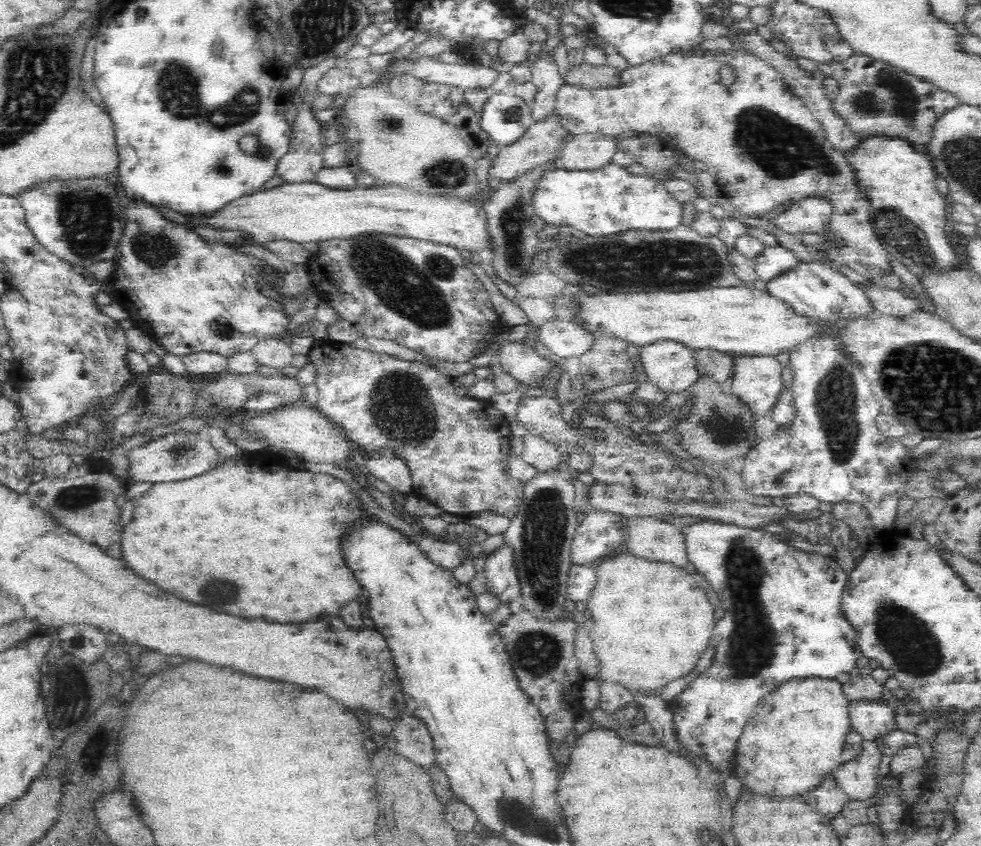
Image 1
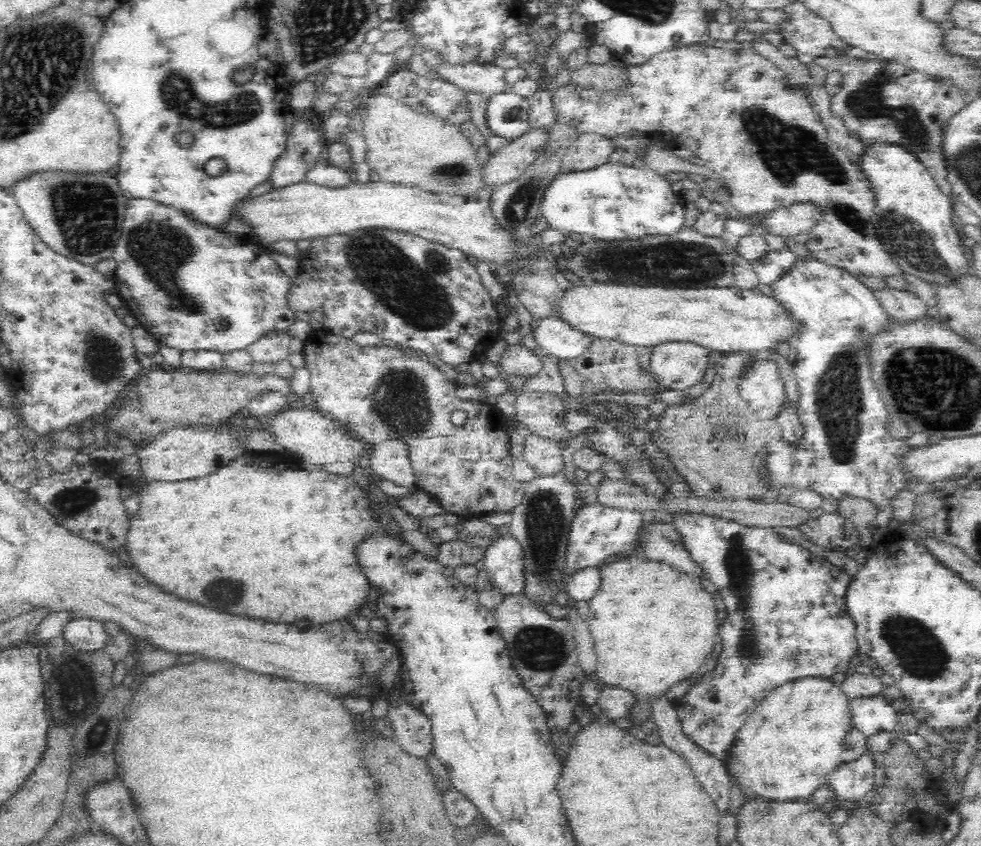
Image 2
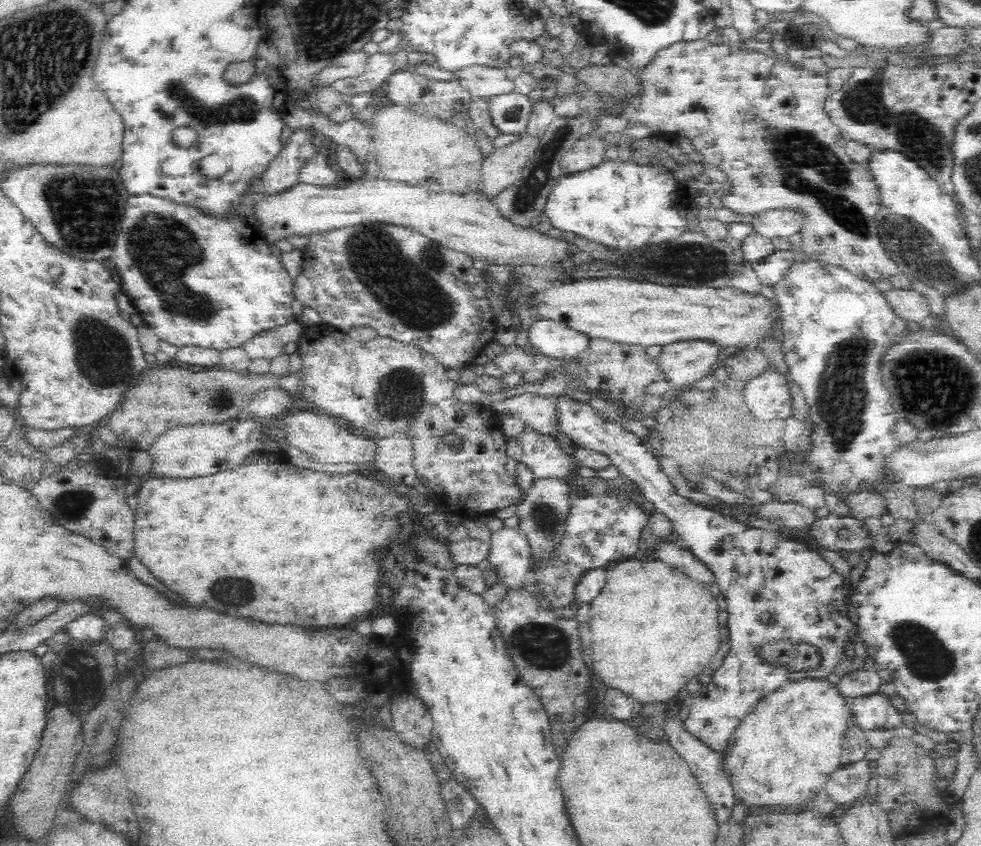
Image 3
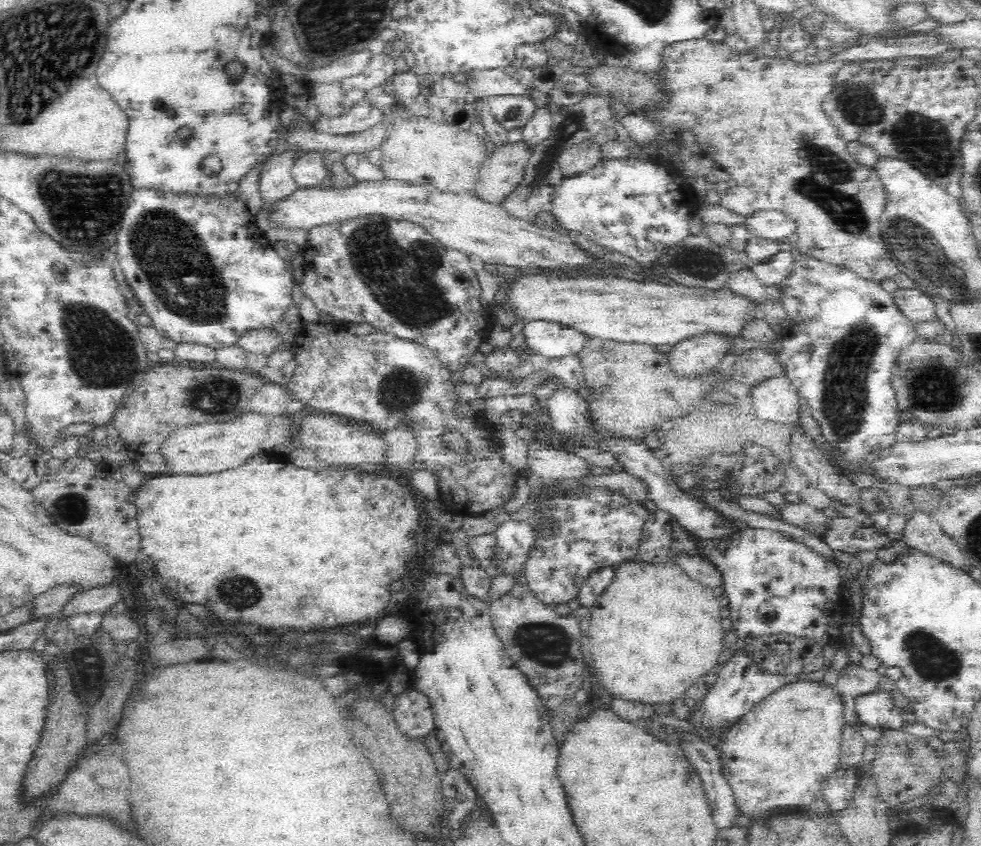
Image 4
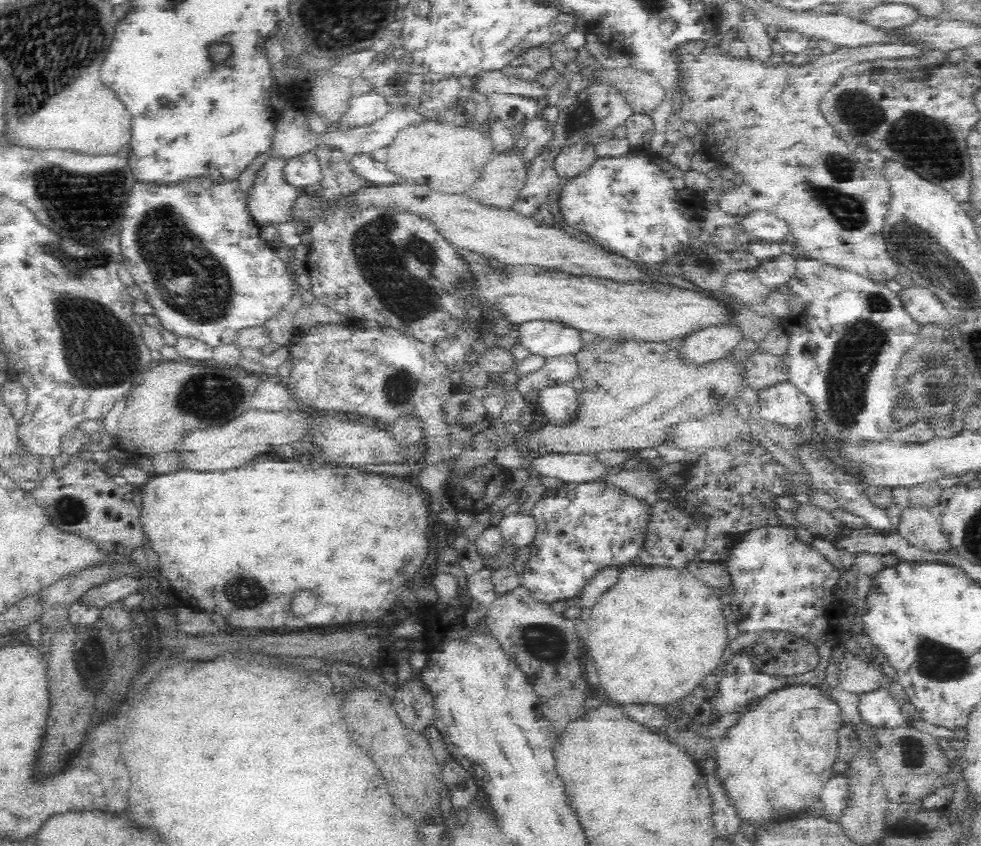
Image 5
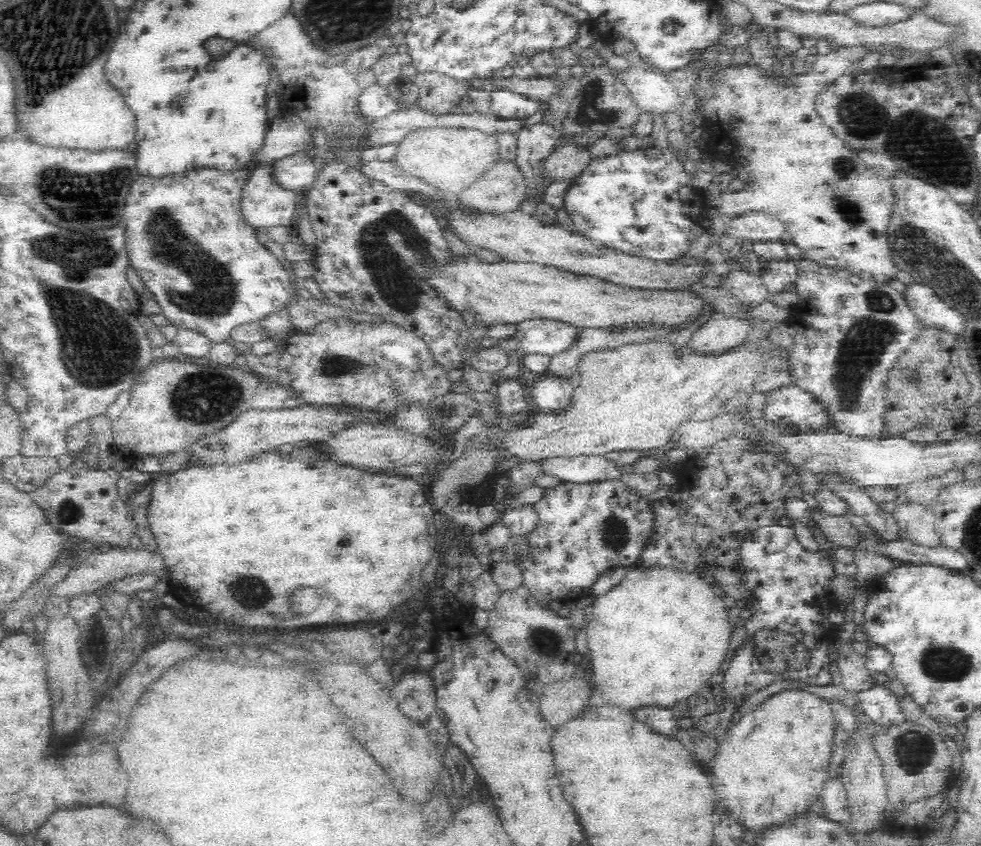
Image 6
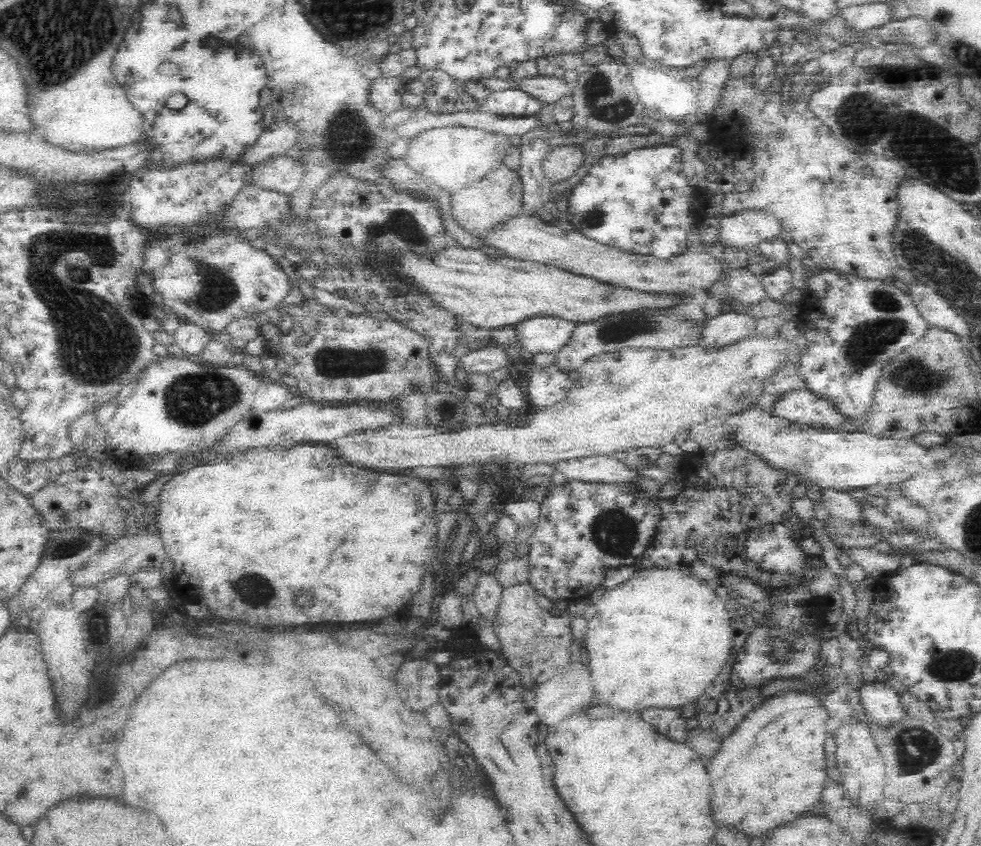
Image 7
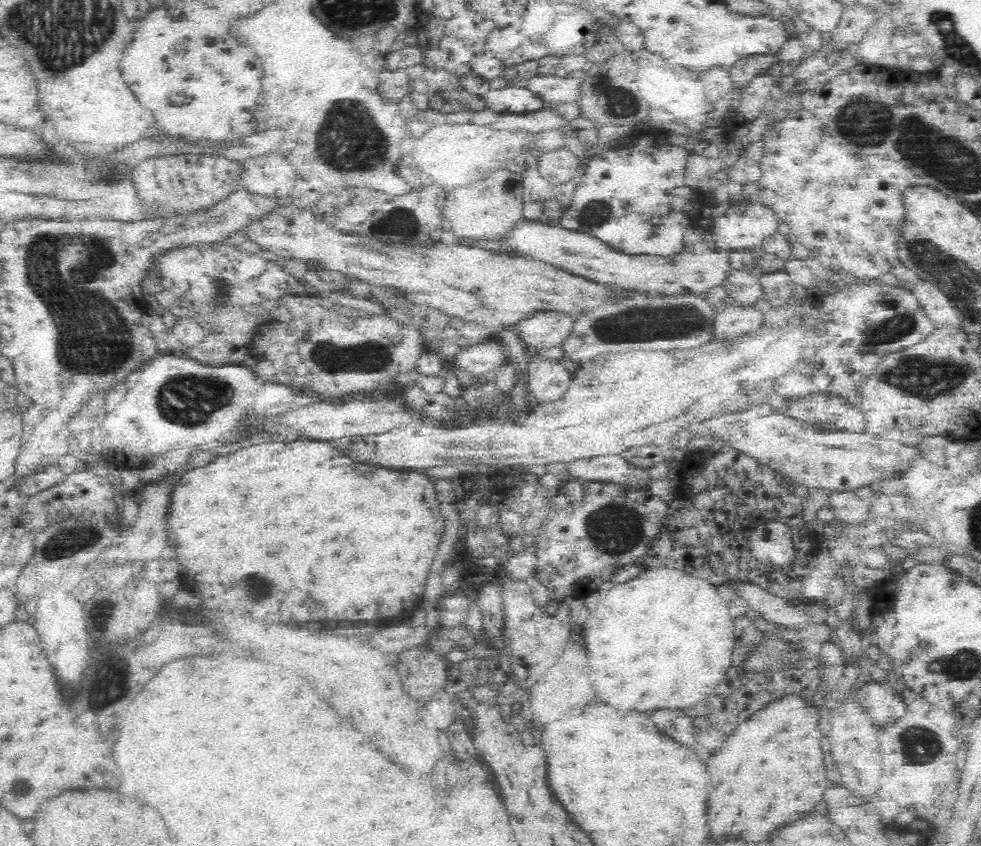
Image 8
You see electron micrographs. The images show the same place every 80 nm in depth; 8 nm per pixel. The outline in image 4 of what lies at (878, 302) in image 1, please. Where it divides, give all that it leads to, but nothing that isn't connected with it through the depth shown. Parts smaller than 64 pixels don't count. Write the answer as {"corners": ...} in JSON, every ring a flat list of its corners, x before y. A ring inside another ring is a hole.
{"corners":[[916,288,896,289,891,293,898,305,898,310,902,311,912,323,936,321,936,304,934,300]]}

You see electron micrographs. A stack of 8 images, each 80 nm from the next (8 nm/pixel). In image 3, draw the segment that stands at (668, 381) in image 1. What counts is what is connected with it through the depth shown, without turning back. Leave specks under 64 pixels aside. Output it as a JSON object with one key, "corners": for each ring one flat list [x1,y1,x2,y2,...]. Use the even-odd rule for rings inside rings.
{"corners":[[704,339,675,342,662,347,658,363,666,379,675,386,690,387,711,374,722,345]]}

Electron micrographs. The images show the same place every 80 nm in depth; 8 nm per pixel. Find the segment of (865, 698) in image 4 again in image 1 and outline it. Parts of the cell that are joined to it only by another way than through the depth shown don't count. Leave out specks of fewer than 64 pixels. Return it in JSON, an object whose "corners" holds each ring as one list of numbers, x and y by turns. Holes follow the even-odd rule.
{"corners":[[888,697,878,701,854,701,849,705,849,713,852,730,860,733,864,741,876,741,898,728]]}

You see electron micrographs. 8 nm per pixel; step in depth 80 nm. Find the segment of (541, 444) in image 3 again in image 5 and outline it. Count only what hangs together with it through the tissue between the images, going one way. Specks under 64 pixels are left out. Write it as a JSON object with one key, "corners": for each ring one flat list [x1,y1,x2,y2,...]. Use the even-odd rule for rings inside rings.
{"corners":[[548,454,531,459,536,474,547,483,589,483,608,475,608,468,592,454]]}

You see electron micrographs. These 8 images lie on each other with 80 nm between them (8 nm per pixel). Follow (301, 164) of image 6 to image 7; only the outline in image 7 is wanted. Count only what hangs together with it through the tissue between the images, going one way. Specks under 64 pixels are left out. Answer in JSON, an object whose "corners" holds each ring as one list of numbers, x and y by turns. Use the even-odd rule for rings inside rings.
{"corners":[[285,155,269,158,262,165,262,191,286,194,297,190,303,170,301,166]]}

